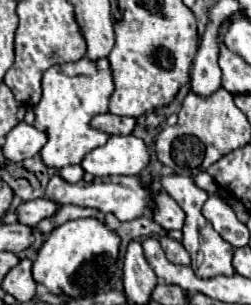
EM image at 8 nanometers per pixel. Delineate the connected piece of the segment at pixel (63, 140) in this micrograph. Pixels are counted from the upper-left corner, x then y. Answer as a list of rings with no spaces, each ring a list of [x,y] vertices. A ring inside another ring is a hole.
[[[82,58],[78,62],[52,66],[42,78],[42,90],[44,90],[42,100],[34,106],[36,114],[34,126],[48,134],[48,142],[40,152],[46,166],[58,170],[68,164],[80,164],[84,154],[108,142],[110,134],[94,130],[94,126],[90,126],[94,116],[108,112],[110,94],[114,92],[114,80],[108,58],[98,60]],[[86,80],[88,84],[84,84]]]

